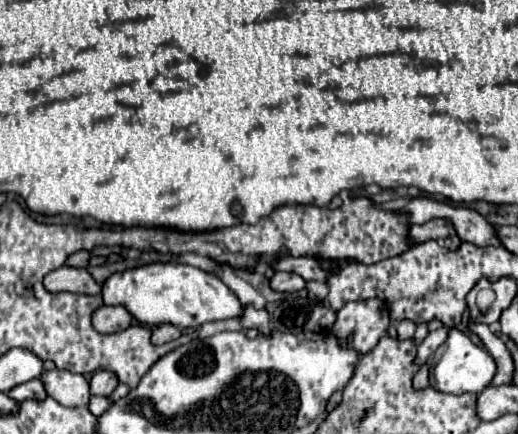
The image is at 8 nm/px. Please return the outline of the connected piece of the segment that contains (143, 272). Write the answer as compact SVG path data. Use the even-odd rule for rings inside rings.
M153 262L125 272L111 274L101 290L105 304L125 306L141 324L173 324L179 328L197 328L209 320L239 318L243 304L221 282L219 276L189 264Z

